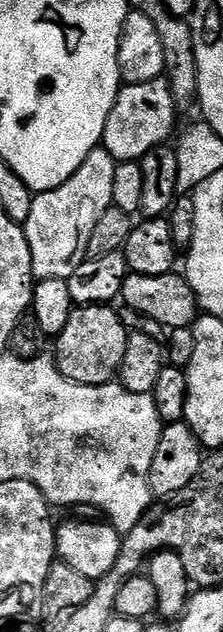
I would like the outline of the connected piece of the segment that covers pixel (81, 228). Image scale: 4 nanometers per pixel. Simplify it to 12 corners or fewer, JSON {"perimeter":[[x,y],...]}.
{"perimeter":[[95,148],[23,221],[37,281],[68,280],[112,207],[117,161]]}

